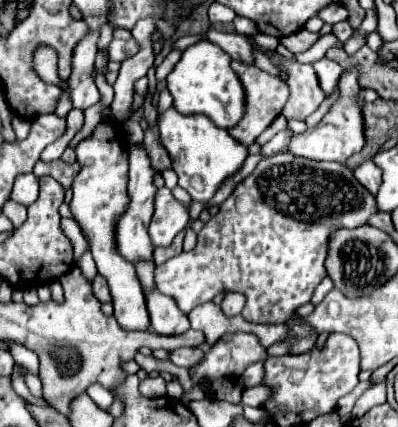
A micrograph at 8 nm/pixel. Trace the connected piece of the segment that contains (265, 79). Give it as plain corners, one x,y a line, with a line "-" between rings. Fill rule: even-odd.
232,62
232,68
234,68
234,72
240,76
240,80
242,80
242,84
244,84
244,88
246,88
246,114
244,114
244,118
240,120
240,124
236,124
236,128
230,128
228,132
238,140
238,142
242,142
244,146
250,146
270,124
272,124
272,120
282,112
282,108
284,108
284,104
286,104
286,100
288,100
288,96
290,96
290,92
288,92
288,86
286,86
286,82
282,82
280,78
276,78
276,76
272,76
272,74
268,74
268,72
260,72
260,70
256,70
256,66
248,66
248,64
244,64
244,62

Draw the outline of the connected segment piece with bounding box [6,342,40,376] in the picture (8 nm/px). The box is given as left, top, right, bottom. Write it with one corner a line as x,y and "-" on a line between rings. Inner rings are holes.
6,342
6,344
8,344
8,348
10,348
10,352
12,352
12,356
14,356
16,364
24,366
24,368
26,368
28,372
32,372
34,376
38,376
38,368
40,368
40,360
38,360
36,352
32,352
32,350
24,348
22,344
16,344
16,342

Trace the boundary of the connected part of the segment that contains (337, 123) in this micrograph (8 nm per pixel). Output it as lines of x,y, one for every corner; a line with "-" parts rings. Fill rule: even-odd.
350,68
342,74
342,80
340,80
340,100
314,128
308,128
302,134
294,134
288,144
288,152
308,160
334,160
334,162
346,162
352,154
360,152
364,146
364,122
362,122
360,104
358,104
360,98
356,98
358,92
360,88
358,88
356,68

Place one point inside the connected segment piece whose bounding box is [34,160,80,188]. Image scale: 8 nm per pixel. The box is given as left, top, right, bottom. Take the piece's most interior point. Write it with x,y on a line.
64,173

